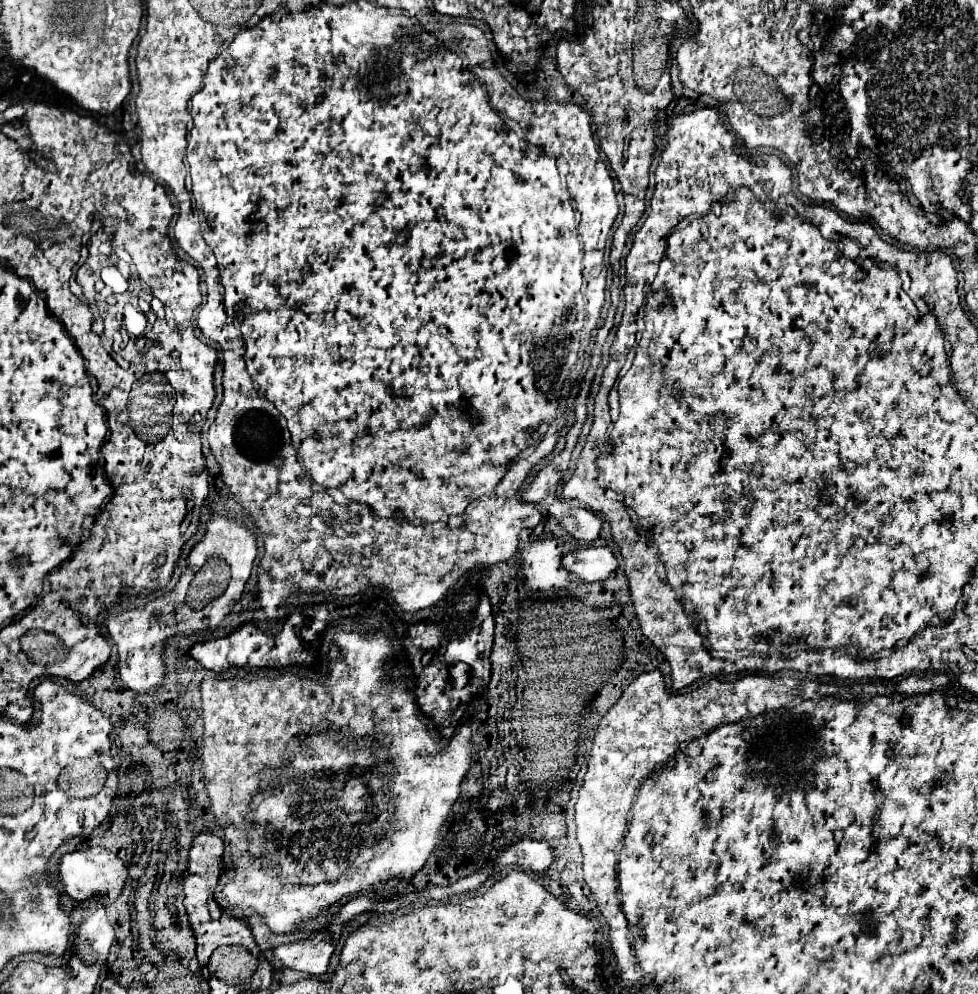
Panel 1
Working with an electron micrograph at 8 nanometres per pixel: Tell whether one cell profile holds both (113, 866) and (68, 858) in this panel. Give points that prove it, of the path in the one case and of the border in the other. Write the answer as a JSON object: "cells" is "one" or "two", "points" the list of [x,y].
{"cells":"one","points":[[109,868]]}

